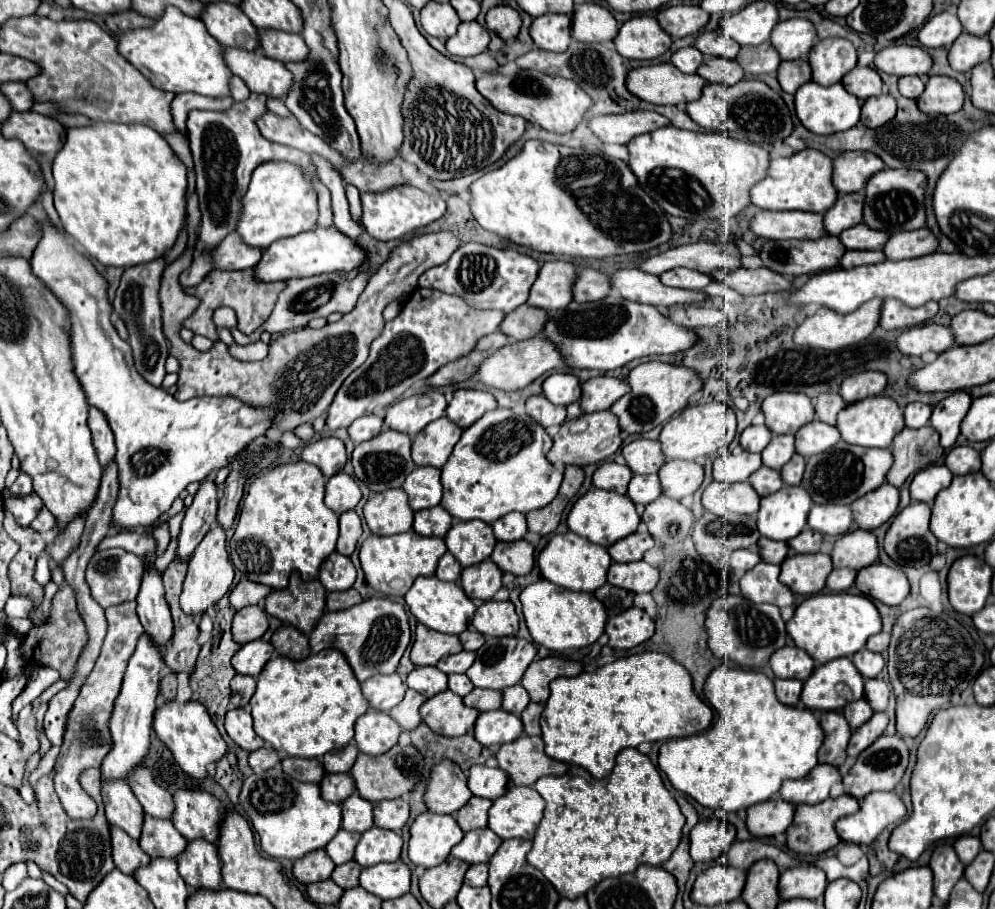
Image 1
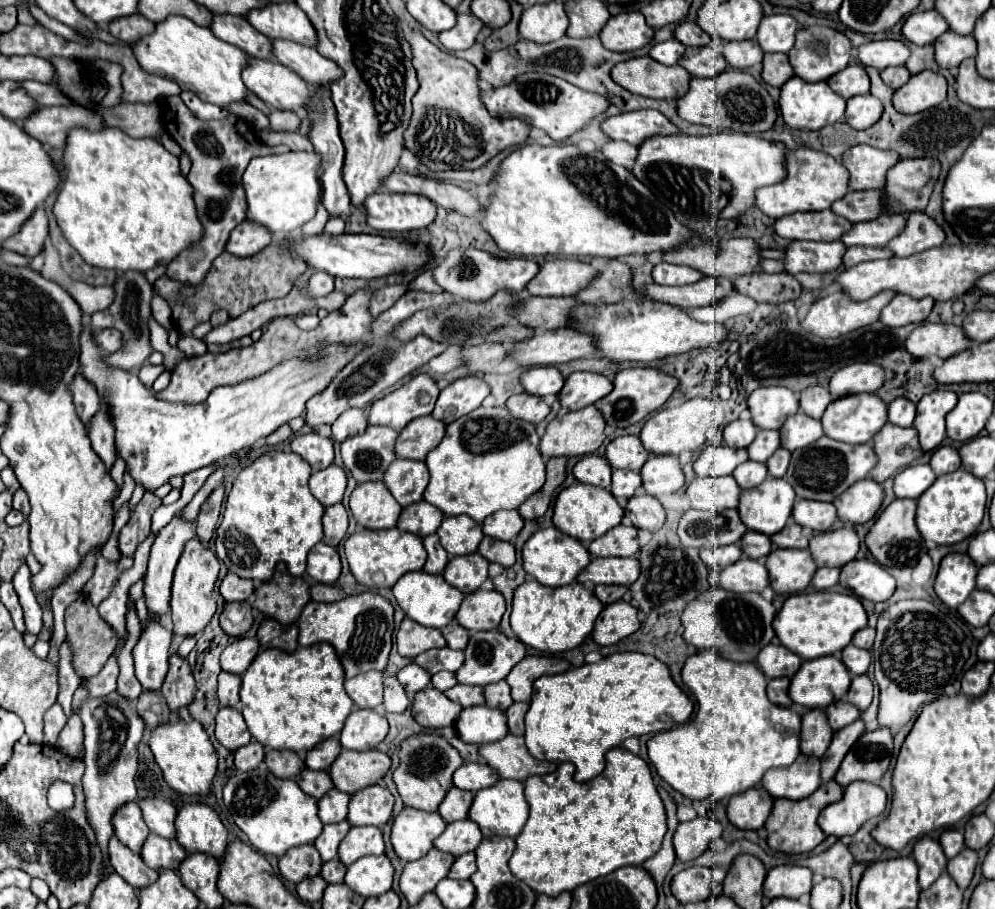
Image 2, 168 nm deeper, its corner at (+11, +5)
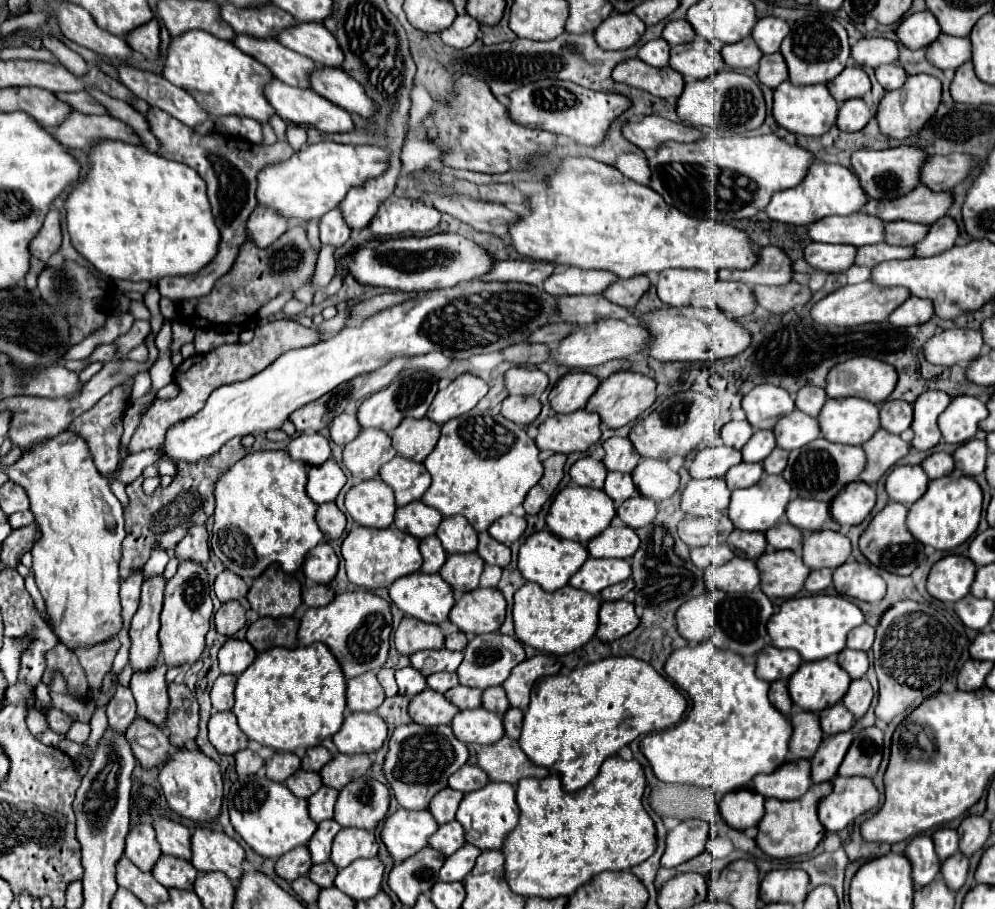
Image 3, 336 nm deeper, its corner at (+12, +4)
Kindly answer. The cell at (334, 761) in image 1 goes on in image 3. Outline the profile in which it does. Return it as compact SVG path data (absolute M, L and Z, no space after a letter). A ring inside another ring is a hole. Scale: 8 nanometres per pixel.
M322 745L312 747L302 757L302 769L304 771L320 771L330 759L332 759L332 755L330 755L330 751L326 747L322 747Z

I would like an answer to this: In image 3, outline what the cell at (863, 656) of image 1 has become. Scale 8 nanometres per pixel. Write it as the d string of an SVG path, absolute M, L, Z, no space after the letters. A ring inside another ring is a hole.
M844 649L838 655L838 665L850 675L850 679L860 679L868 671L868 655L864 651Z

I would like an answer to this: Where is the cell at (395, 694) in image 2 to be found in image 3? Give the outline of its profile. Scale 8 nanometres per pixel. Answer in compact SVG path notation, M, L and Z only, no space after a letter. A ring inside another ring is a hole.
M382 667L378 671L378 681L386 693L386 697L394 697L398 693L398 687L396 687L396 681L394 681L394 669L390 667Z

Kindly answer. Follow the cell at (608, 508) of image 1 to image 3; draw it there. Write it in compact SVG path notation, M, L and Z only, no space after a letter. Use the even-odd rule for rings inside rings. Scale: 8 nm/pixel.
M568 485L554 497L550 511L546 515L546 525L550 527L550 531L554 535L558 535L562 539L588 543L592 537L596 537L598 533L602 533L610 525L614 515L616 515L614 503L604 491L598 491L598 489L592 489L592 487Z

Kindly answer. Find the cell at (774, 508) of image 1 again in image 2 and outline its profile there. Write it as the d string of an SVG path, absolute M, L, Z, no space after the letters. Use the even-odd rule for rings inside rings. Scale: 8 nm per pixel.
M767 478L751 490L743 490L739 500L739 516L749 530L773 536L787 524L795 502L793 486L783 478Z

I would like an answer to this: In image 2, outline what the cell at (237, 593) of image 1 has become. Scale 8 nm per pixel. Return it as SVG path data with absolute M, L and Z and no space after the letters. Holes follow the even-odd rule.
M229 572L221 580L219 592L225 598L225 602L237 602L237 600L241 602L241 600L247 600L255 592L255 586L253 586L253 580L245 580L245 578L239 578L237 574Z

